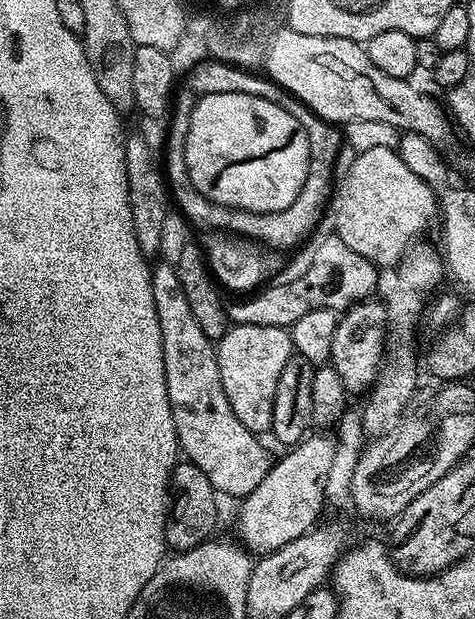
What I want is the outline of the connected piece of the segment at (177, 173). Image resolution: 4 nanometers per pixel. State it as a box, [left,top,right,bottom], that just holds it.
[166,90,329,248]

